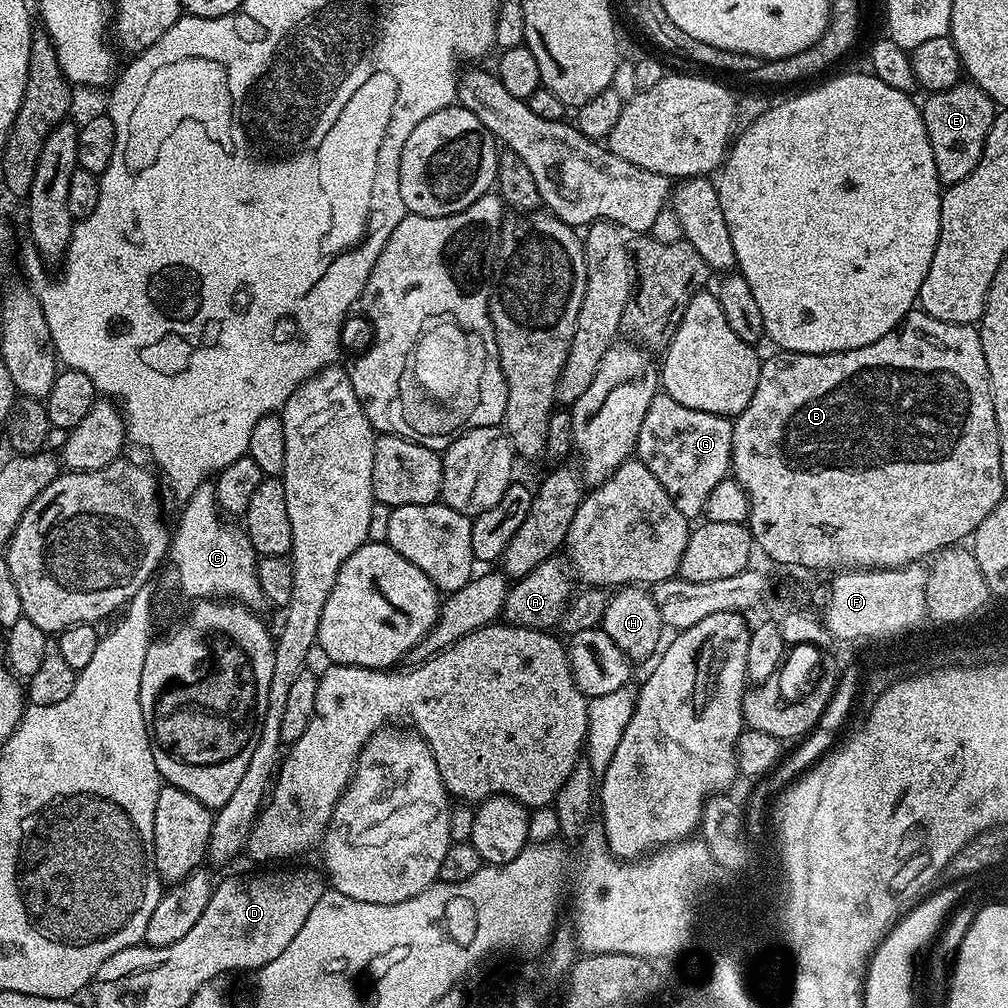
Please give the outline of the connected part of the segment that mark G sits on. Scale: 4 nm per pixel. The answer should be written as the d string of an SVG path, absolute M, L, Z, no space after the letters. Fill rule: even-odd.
M658 394L642 418L635 455L658 478L682 515L695 518L703 513L710 490L729 475L732 466L732 425L726 416L690 410L667 394Z

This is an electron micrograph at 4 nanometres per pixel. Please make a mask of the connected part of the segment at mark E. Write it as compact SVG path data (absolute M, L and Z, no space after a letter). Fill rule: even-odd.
M961 82L950 90L931 93L922 104L930 150L934 150L934 166L941 185L957 184L978 166L990 126L998 115L998 105L977 84Z

